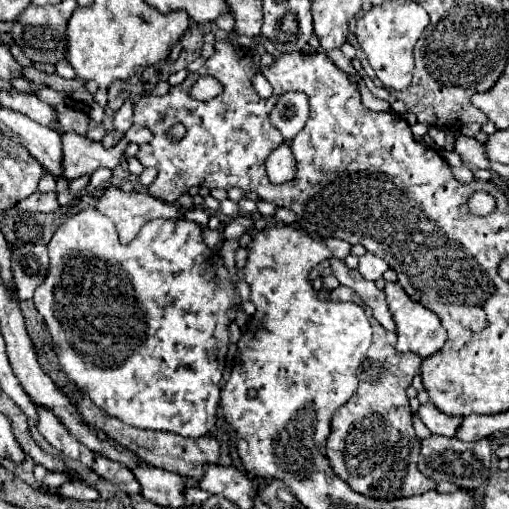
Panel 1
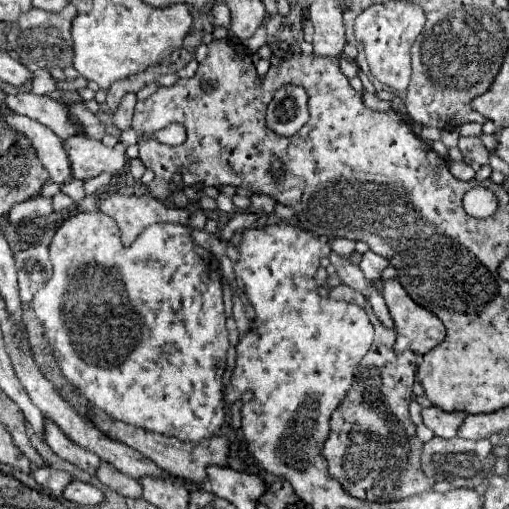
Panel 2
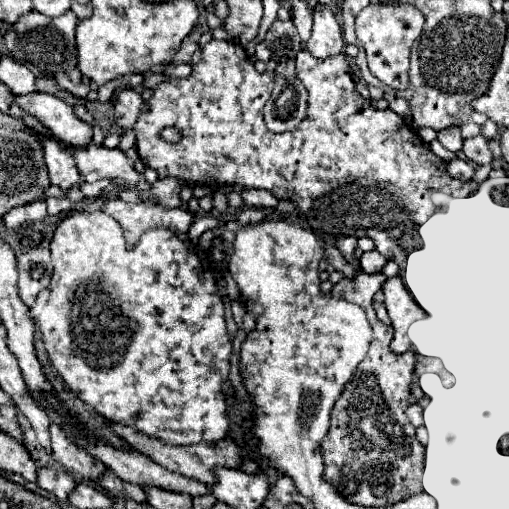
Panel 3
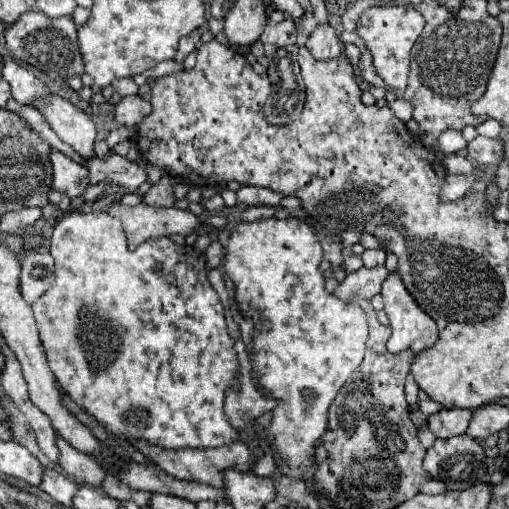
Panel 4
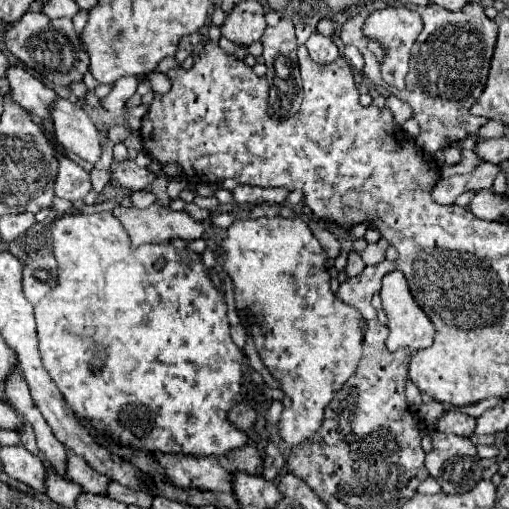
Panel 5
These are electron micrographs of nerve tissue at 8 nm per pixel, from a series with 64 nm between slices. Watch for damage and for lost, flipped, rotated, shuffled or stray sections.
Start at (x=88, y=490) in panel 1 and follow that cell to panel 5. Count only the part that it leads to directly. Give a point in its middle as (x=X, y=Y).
(x=99, y=505)

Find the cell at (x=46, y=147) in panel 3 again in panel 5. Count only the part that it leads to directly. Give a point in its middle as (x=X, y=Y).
(x=73, y=183)

